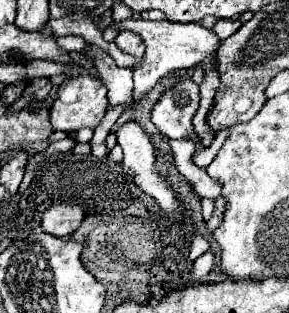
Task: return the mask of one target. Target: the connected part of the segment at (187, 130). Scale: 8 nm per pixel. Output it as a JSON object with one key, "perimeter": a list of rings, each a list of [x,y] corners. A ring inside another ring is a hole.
{"perimeter":[[[184,79],[174,89],[168,89],[154,105],[152,123],[166,137],[194,141],[196,153],[200,153],[204,151],[204,145],[200,143],[192,125],[192,117],[198,109],[198,103],[198,85],[194,85],[192,79]]]}

